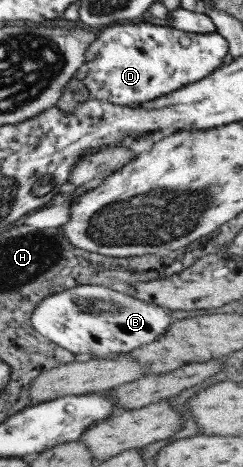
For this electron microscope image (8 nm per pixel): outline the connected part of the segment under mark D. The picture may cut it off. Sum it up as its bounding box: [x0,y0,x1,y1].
[77,22,227,106]

